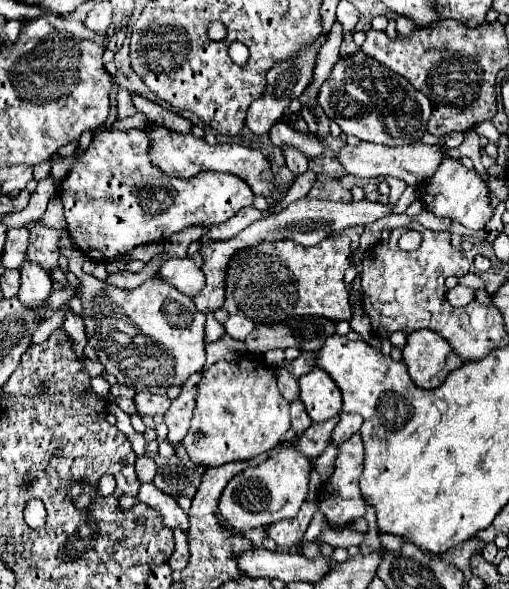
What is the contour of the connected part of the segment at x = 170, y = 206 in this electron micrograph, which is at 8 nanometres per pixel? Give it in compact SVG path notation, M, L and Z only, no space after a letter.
M104 129L94 135L86 153L78 159L78 163L72 167L68 177L62 181L60 199L64 205L64 217L68 223L68 231L74 239L76 247L88 259L108 261L108 259L130 253L138 245L164 241L170 235L186 229L190 225L210 227L210 225L222 223L222 221L234 217L240 209L254 203L254 193L252 193L250 185L246 185L244 179L240 179L232 173L204 171L192 179L164 177L164 173L160 169L154 169L150 165L150 157L146 153L148 145L150 145L150 141L146 139L146 133L142 133L138 129L128 129L128 131Z

